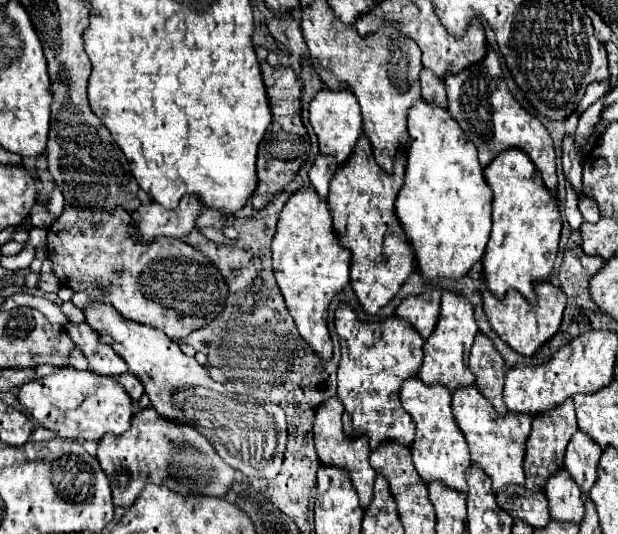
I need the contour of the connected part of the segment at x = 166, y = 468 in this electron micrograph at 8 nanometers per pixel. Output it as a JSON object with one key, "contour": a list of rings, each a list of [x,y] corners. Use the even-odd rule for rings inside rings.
{"contour":[[[153,406],[141,408],[131,422],[131,428],[125,434],[105,434],[99,440],[97,460],[109,478],[113,490],[113,504],[129,508],[141,486],[143,478],[147,482],[171,486],[171,490],[181,494],[207,494],[207,496],[225,496],[235,480],[235,470],[227,466],[213,450],[213,446],[203,438],[195,428],[187,424],[175,424],[169,418],[163,418],[155,412]],[[185,456],[191,458],[189,464],[197,468],[201,462],[207,474],[185,474]],[[179,458],[181,458],[181,472],[179,472]]]}

